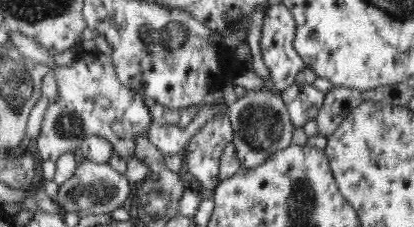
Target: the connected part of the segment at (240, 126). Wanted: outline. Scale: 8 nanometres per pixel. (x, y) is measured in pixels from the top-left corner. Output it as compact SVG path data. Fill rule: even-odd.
M266 87L247 91L247 95L231 104L227 111L233 127L232 142L241 167L250 169L263 164L272 154L291 145L294 130L287 106Z

